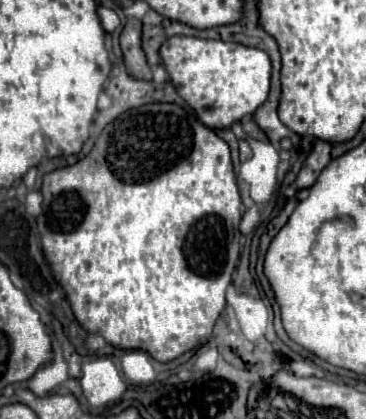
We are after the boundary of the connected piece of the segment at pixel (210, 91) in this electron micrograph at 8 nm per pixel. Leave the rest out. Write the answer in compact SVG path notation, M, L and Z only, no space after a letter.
M176 35L162 43L160 59L176 93L210 129L228 129L244 115L252 115L268 97L270 57L256 47Z

